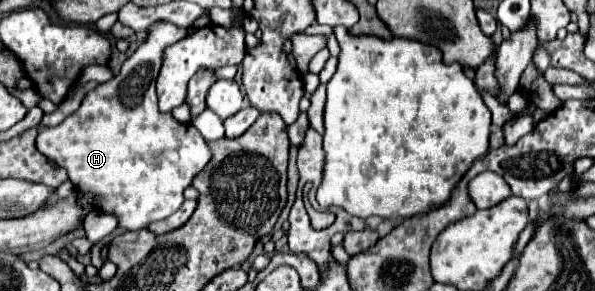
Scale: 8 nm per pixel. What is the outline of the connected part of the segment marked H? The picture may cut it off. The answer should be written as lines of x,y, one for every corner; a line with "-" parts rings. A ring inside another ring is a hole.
157,20
149,26
147,40
123,62
119,74
89,92
75,114
59,126
39,126
35,140
37,150
55,164
63,166
77,190
91,190
99,194
99,210
113,212
121,230
141,230
149,222
171,216
183,204
185,188
191,186
195,176
211,160
207,142
191,124
181,124
171,114
161,114
157,110
155,80
161,70
163,50
185,36
187,28
179,28
167,20

